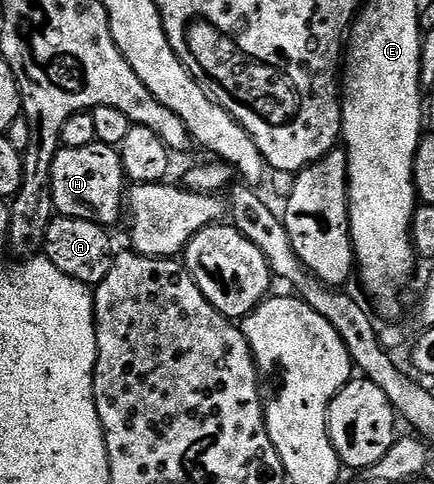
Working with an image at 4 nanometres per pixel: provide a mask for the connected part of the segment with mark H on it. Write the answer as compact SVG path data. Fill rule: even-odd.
M93 144L76 149L60 148L53 159L53 203L55 212L61 217L85 219L104 227L112 227L125 213L125 194L129 189L123 161L118 148Z

